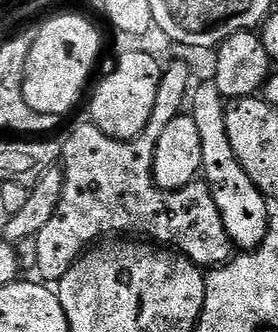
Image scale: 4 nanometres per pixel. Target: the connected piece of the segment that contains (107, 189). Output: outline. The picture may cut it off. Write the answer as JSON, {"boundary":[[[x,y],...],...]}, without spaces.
{"boundary":[[[172,62],[161,73],[158,96],[154,100],[154,112],[146,124],[144,131],[137,138],[111,138],[106,136],[97,126],[85,124],[80,126],[68,139],[62,142],[62,169],[64,172],[64,187],[62,200],[58,200],[58,208],[54,208],[54,216],[36,234],[38,256],[35,273],[45,283],[59,283],[62,276],[80,259],[97,241],[99,234],[108,234],[116,229],[120,236],[147,236],[153,243],[175,248],[191,262],[201,268],[215,268],[232,261],[234,247],[226,232],[226,224],[222,224],[222,216],[218,212],[218,204],[214,204],[214,196],[208,183],[197,180],[181,190],[163,190],[158,188],[154,180],[152,165],[154,164],[154,148],[158,136],[162,136],[166,124],[177,118],[185,109],[186,99],[193,85],[192,74],[184,62]]]}

